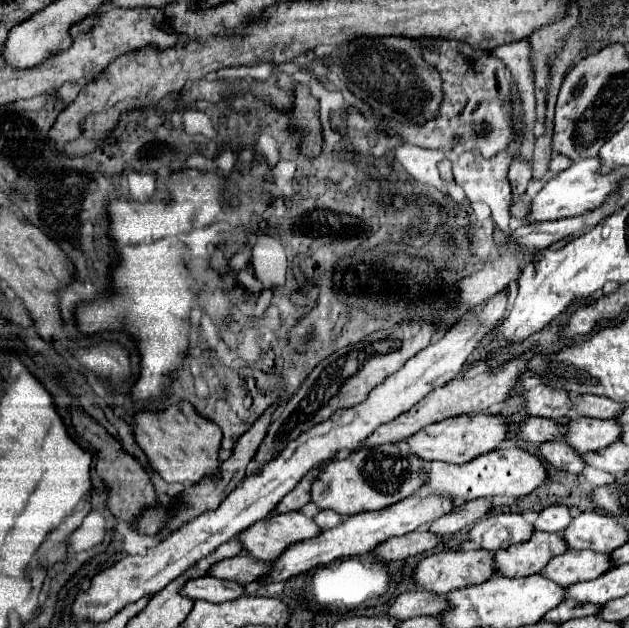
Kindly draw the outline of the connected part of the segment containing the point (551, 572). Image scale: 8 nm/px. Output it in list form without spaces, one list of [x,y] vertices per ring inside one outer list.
[[[565,551],[555,555],[543,569],[543,575],[553,583],[567,587],[579,581],[589,581],[611,569],[611,559],[607,553],[595,551]]]

